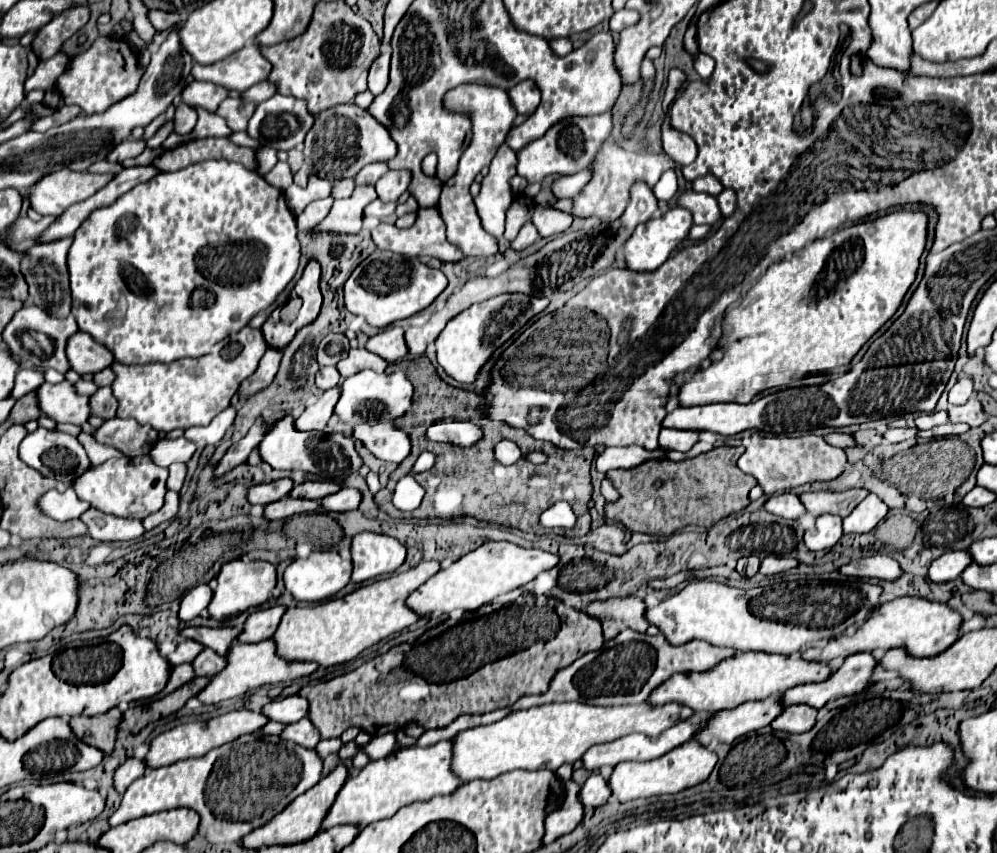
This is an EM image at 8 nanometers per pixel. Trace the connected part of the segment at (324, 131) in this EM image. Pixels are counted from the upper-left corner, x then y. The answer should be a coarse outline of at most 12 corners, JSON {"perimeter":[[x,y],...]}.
{"perimeter":[[357,105],[317,113],[309,173],[339,181],[391,161],[397,143]]}

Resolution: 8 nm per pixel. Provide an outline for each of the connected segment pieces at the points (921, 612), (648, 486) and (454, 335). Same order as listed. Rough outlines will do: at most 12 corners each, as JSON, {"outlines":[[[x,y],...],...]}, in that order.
{"outlines":[[[921,597],[883,603],[819,649],[819,661],[901,647],[933,657],[961,615]],[[745,447],[609,471],[605,515],[669,537],[749,505]],[[505,293],[455,315],[435,339],[471,383],[491,353],[550,303]]]}

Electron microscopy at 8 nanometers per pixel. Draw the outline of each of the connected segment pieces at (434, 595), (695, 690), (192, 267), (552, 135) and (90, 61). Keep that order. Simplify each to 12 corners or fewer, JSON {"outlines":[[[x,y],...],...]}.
{"outlines":[[[485,541],[407,597],[417,613],[473,611],[557,555]],[[737,653],[675,673],[647,703],[733,709],[823,681],[825,663]],[[233,161],[95,209],[67,255],[119,363],[201,357],[293,281],[281,189]],[[611,111],[565,117],[517,151],[517,175],[579,173],[613,131]],[[101,35],[57,79],[65,105],[99,113],[137,87],[139,55]]]}

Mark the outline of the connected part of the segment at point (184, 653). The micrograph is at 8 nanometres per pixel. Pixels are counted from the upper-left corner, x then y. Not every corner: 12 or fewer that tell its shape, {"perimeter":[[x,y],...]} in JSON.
{"perimeter":[[183,639],[165,659],[175,667],[191,663],[201,643]]}

